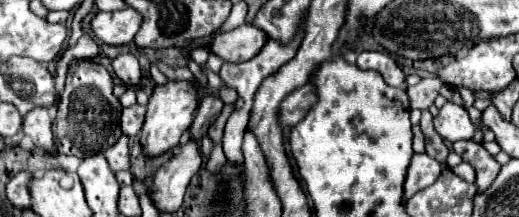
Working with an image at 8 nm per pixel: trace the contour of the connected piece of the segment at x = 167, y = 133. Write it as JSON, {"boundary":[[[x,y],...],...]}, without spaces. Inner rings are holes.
{"boundary":[[[168,81],[164,85],[154,85],[152,97],[148,101],[148,111],[146,111],[146,121],[140,133],[142,149],[146,155],[162,155],[176,147],[180,143],[180,137],[184,131],[190,129],[194,121],[194,111],[198,109],[200,95],[188,81]]]}

